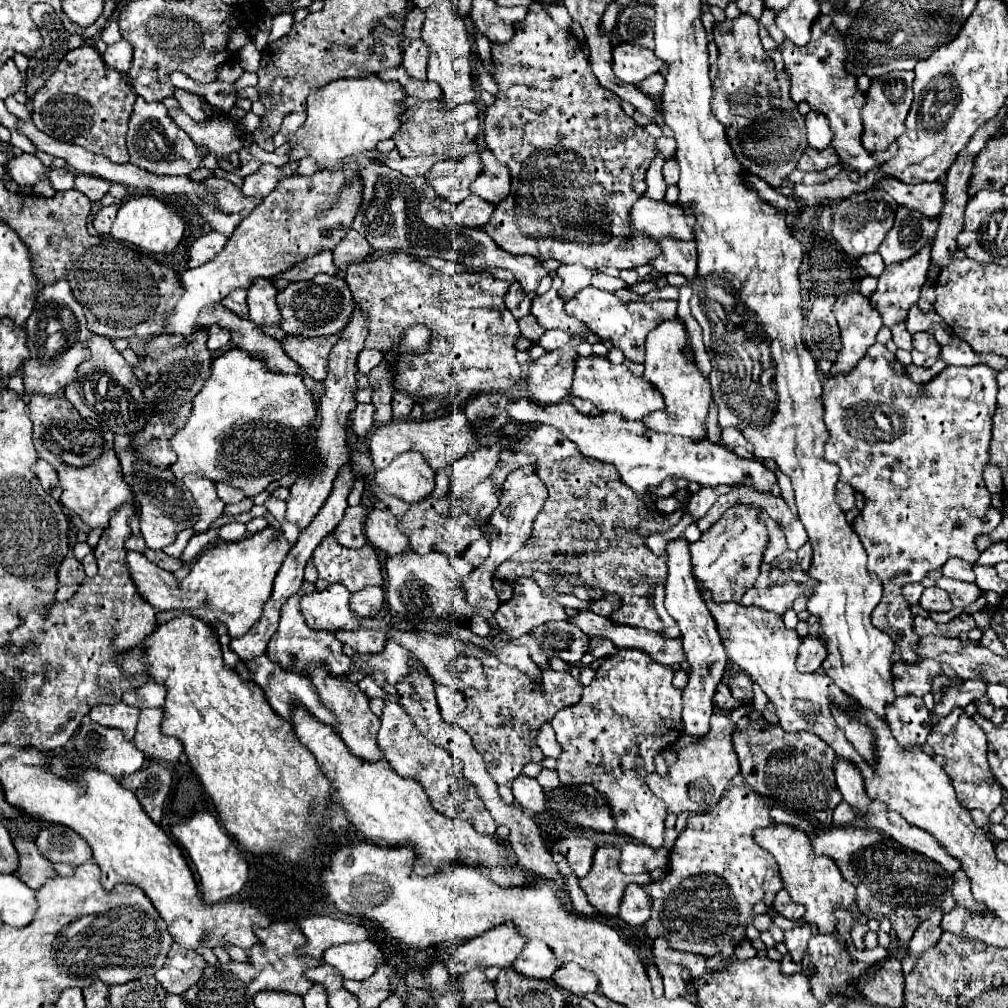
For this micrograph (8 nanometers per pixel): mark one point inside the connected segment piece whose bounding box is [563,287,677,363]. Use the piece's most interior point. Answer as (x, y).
(626, 325)

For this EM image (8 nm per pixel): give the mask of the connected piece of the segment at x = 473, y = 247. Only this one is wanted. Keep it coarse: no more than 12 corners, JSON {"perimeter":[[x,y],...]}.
{"perimeter":[[369,159],[353,229],[373,249],[509,269],[535,291],[547,269],[481,229],[425,177]]}

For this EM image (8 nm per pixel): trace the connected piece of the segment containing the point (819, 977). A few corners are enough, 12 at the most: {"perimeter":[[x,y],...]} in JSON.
{"perimeter":[[843,907],[837,933],[813,937],[803,975],[819,1001],[831,1001],[861,971],[887,954],[858,951],[857,923]]}

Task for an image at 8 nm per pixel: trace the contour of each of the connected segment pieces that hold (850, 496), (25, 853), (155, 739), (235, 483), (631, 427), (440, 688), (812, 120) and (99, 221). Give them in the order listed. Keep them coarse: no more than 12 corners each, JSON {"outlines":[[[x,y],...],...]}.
{"outlines":[[[837,483],[837,503],[843,511],[855,507],[855,491],[849,483]],[[13,841],[17,877],[31,889],[57,877],[53,865],[31,841]],[[143,709],[135,747],[145,755],[177,763],[179,739],[159,731],[161,709]],[[229,349],[171,439],[177,479],[255,497],[295,471],[303,375]],[[519,397],[507,413],[551,425],[583,457],[615,465],[640,499],[667,477],[703,487],[777,481],[759,461],[661,435],[613,411]],[[435,685],[443,719],[465,711],[461,691]],[[805,115],[807,143],[813,149],[831,145],[833,131],[827,117]],[[119,205],[101,207],[93,221],[97,233],[111,231]]]}

